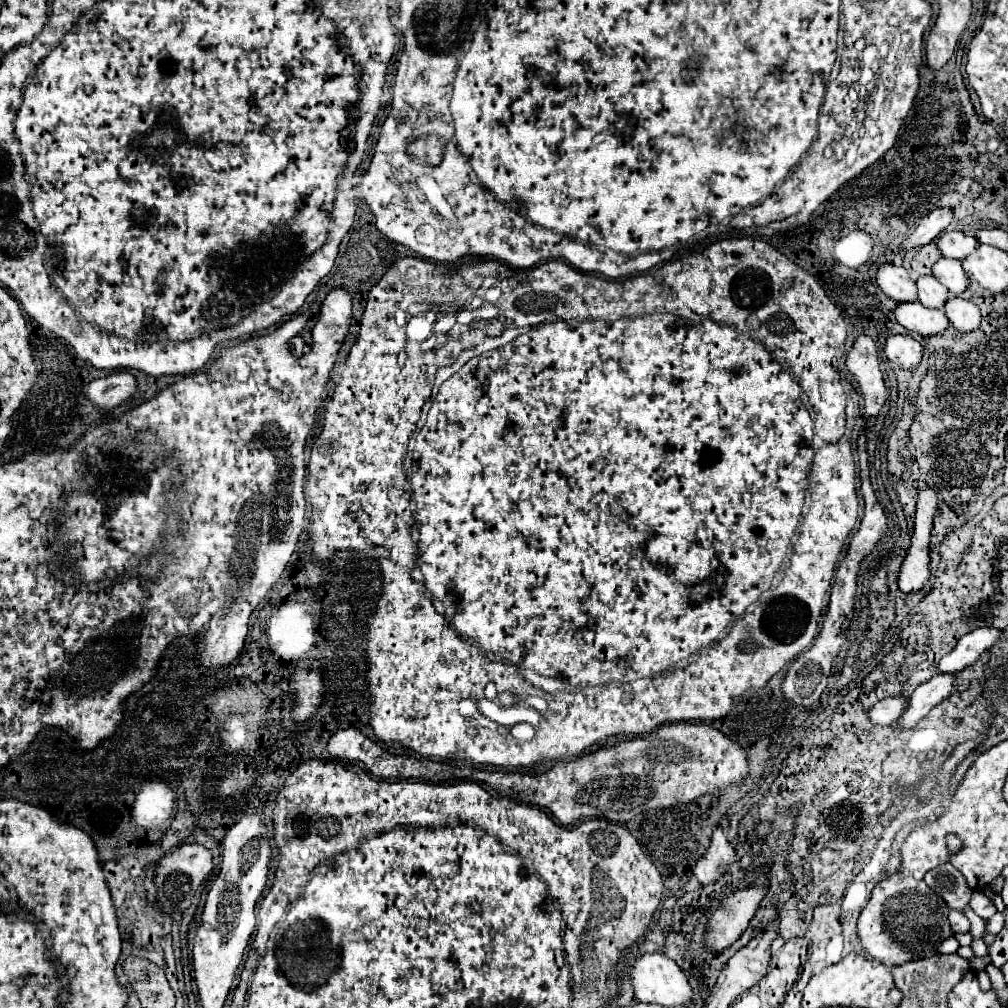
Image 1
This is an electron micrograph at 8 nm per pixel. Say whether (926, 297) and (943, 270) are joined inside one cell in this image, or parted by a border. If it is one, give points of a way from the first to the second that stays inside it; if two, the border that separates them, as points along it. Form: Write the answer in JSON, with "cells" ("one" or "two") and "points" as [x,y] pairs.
{"cells":"two","points":[[933,274],[943,285],[945,285],[946,290],[949,290],[949,293],[951,295]]}

